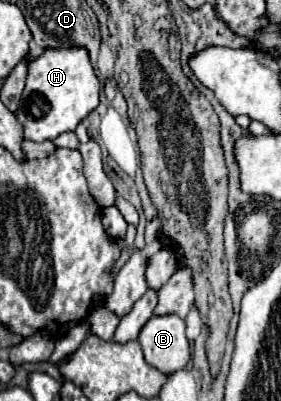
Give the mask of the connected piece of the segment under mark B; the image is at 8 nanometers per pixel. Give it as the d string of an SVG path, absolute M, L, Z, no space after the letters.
M174 314L152 316L138 336L146 362L164 374L182 370L190 360L190 344L184 330L184 320Z

